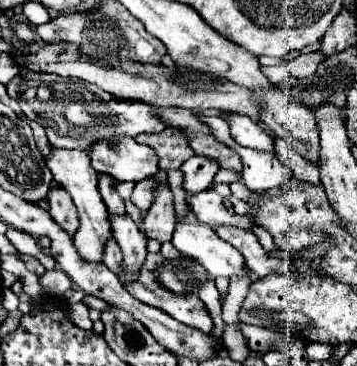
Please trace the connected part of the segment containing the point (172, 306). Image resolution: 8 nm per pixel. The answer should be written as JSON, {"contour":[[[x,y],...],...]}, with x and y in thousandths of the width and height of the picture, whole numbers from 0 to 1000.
{"contour":[[[448,689],[415,691],[409,719],[389,740],[384,768],[361,768],[361,779],[350,779],[356,795],[373,801],[378,817],[417,828],[462,855],[473,855],[485,872],[546,893],[569,910],[585,910],[597,899],[597,877],[591,861],[574,861],[569,828],[552,811],[552,801],[535,806],[490,806],[468,790],[457,790],[451,779],[440,779],[431,749],[431,732],[451,724],[462,708]]]}

